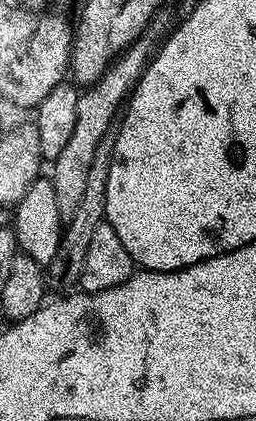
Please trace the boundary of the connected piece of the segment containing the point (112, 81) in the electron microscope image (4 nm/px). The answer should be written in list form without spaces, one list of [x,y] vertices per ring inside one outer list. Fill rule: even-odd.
[[[162,16],[151,18],[149,26],[144,31],[144,36],[136,39],[127,50],[122,51],[114,59],[114,63],[104,72],[104,76],[100,76],[100,80],[96,80],[79,93],[76,124],[73,125],[72,136],[69,137],[68,144],[65,144],[64,148],[61,149],[60,156],[56,156],[52,161],[52,168],[54,168],[52,181],[56,188],[56,208],[60,208],[63,219],[70,218],[72,212],[76,212],[76,204],[80,204],[84,193],[84,187],[88,180],[88,168],[92,168],[96,148],[100,148],[102,137],[111,133],[120,107],[129,99],[135,84],[142,77],[142,73],[146,70],[147,64],[155,53],[156,43],[160,36],[167,33],[167,30],[168,25],[166,26]]]

